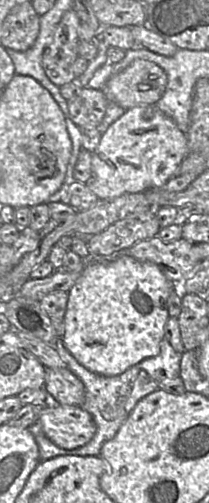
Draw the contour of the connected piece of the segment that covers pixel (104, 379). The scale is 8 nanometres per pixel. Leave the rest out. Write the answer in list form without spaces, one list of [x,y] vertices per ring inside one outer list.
[[[63,337],[57,339],[55,349],[60,358],[66,363],[68,369],[83,382],[85,397],[81,407],[91,414],[97,430],[87,444],[80,448],[67,450],[52,443],[43,433],[40,423],[35,422],[28,429],[33,434],[38,445],[40,461],[62,455],[99,456],[104,443],[114,438],[138,401],[159,389],[158,386],[162,380],[174,379],[180,376],[181,354],[173,349],[166,338],[161,340],[160,353],[157,356],[146,358],[116,376],[103,376],[86,369],[67,350],[63,342]]]

